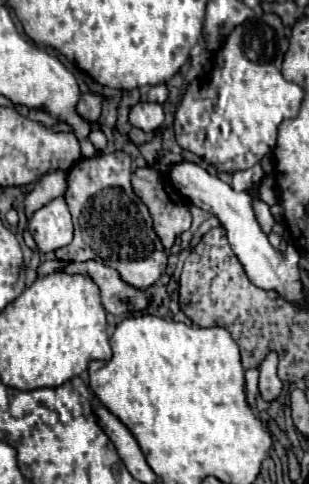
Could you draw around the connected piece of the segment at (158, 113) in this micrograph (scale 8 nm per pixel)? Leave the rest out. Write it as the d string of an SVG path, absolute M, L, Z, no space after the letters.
M137 102L129 112L129 122L143 132L155 132L163 124L163 106L151 102Z

